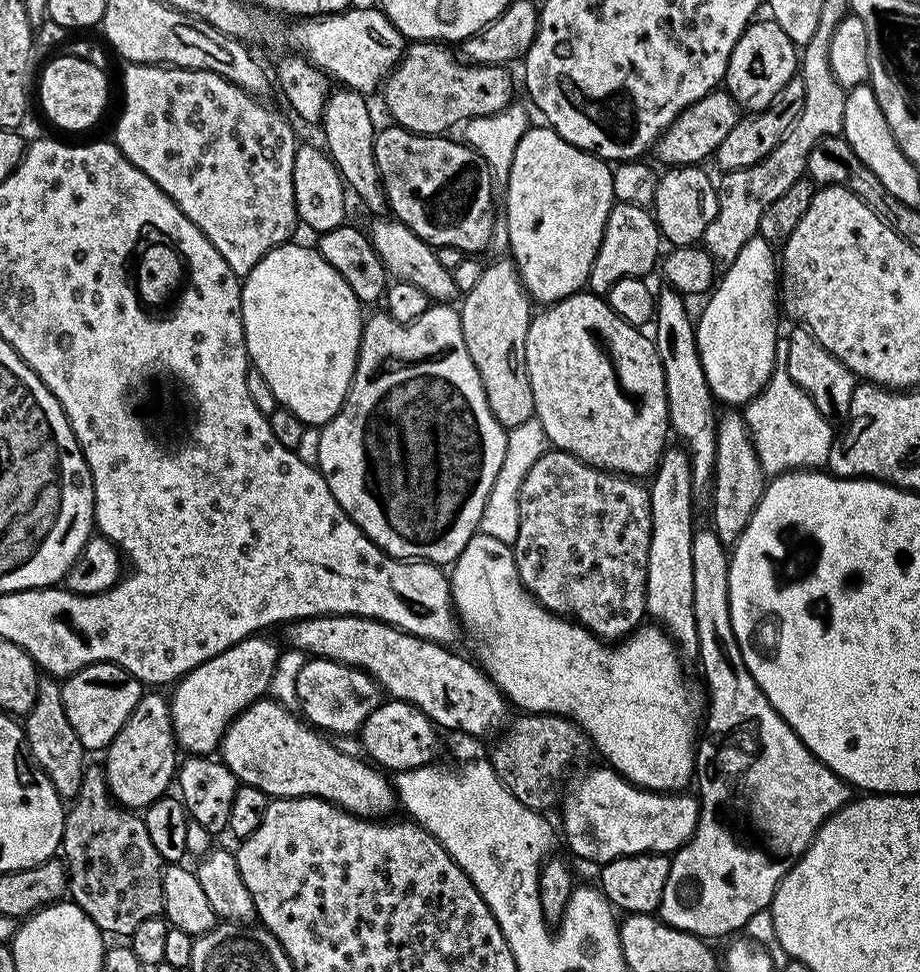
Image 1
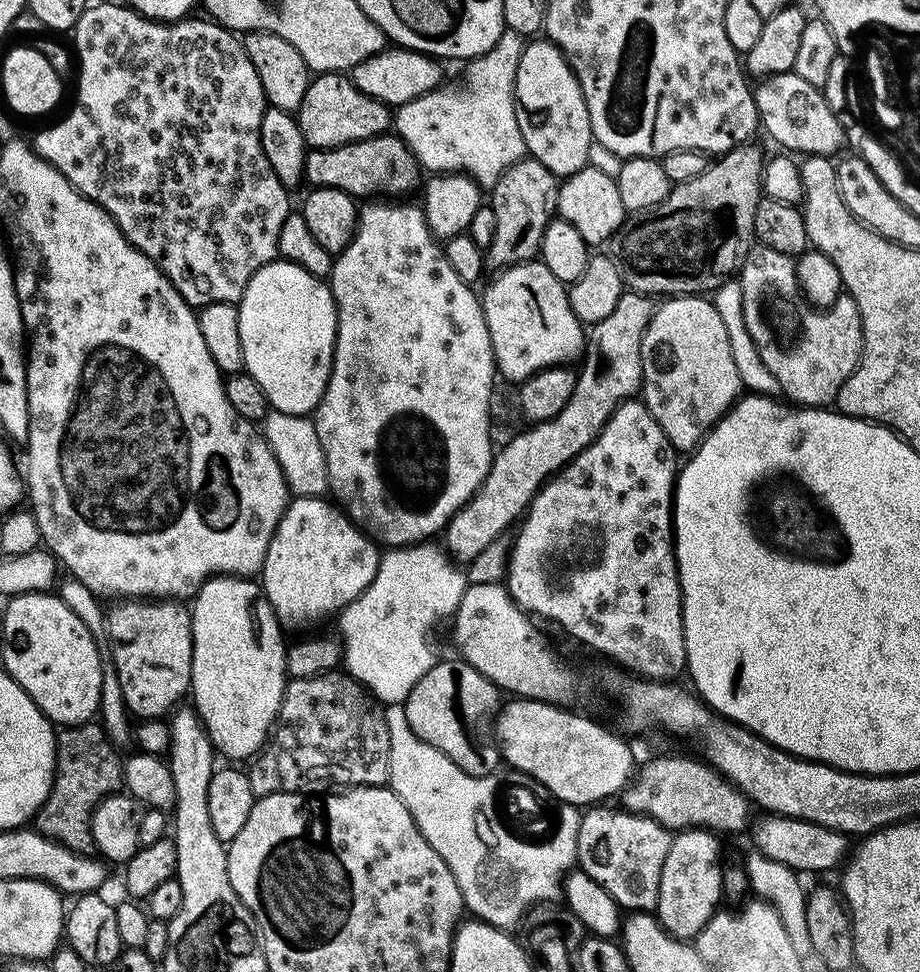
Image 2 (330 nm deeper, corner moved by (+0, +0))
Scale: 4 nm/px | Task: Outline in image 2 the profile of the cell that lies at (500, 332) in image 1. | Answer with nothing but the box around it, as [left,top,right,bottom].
[486,158,558,270]

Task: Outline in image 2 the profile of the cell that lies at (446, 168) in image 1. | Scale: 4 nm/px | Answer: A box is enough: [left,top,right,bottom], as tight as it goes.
[304,134,422,198]

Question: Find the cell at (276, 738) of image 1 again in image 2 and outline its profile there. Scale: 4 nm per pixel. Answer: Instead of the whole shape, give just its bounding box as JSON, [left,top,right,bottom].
[190,576,286,759]

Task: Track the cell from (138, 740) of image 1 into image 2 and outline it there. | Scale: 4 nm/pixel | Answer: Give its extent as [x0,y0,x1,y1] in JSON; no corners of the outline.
[106,598,192,720]

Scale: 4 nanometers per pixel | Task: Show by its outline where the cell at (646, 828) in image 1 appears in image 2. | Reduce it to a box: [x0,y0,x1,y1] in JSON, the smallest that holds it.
[750,814,850,872]

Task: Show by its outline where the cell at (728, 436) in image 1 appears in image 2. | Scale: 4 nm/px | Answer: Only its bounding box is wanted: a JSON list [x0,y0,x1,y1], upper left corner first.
[642,295,742,454]

